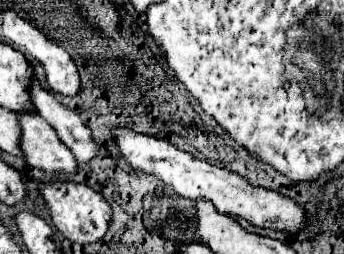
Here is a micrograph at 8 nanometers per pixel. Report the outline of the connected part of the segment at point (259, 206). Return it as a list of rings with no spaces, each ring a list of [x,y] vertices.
[[[121,126],[115,128],[113,140],[115,140],[117,148],[121,150],[121,156],[131,164],[133,170],[157,176],[165,184],[173,186],[173,190],[183,198],[193,198],[193,200],[205,198],[205,200],[213,202],[213,206],[219,212],[225,212],[229,216],[241,216],[255,226],[287,230],[291,234],[297,232],[297,228],[305,220],[303,208],[299,204],[295,204],[293,200],[283,198],[277,192],[271,192],[271,190],[265,190],[265,188],[259,188],[259,186],[251,186],[241,176],[237,176],[229,170],[211,166],[207,162],[201,162],[201,160],[193,158],[191,154],[177,150],[167,140],[153,138],[149,134],[139,134],[139,132],[133,132],[129,128],[121,128]]]

